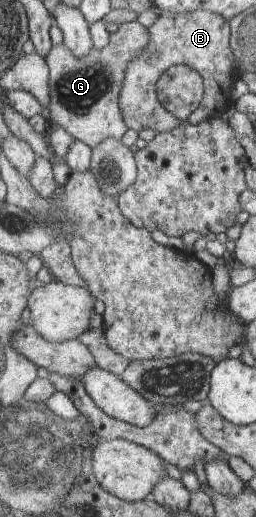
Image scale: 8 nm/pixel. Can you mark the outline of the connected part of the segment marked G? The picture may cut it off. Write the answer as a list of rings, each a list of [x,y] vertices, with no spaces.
[[[139,21],[120,24],[118,31],[110,35],[108,47],[102,51],[94,47],[90,55],[84,57],[76,57],[64,40],[56,44],[46,57],[50,70],[50,103],[53,105],[47,110],[47,116],[92,148],[102,145],[107,138],[122,139],[129,128],[121,107],[126,69],[130,61],[146,53],[149,45],[150,29]]]

